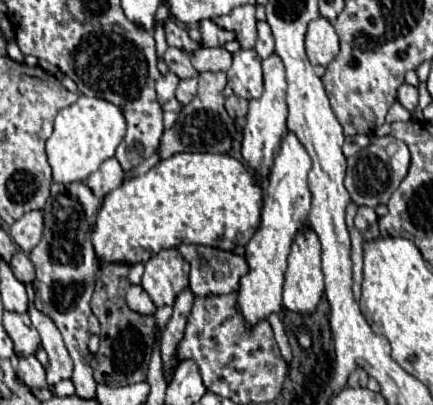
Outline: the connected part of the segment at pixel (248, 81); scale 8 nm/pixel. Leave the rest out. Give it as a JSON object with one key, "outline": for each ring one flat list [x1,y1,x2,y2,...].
{"outline":[[256,51,234,53,232,67,226,71,226,75,234,95,248,101,262,95,262,59,258,59]]}

